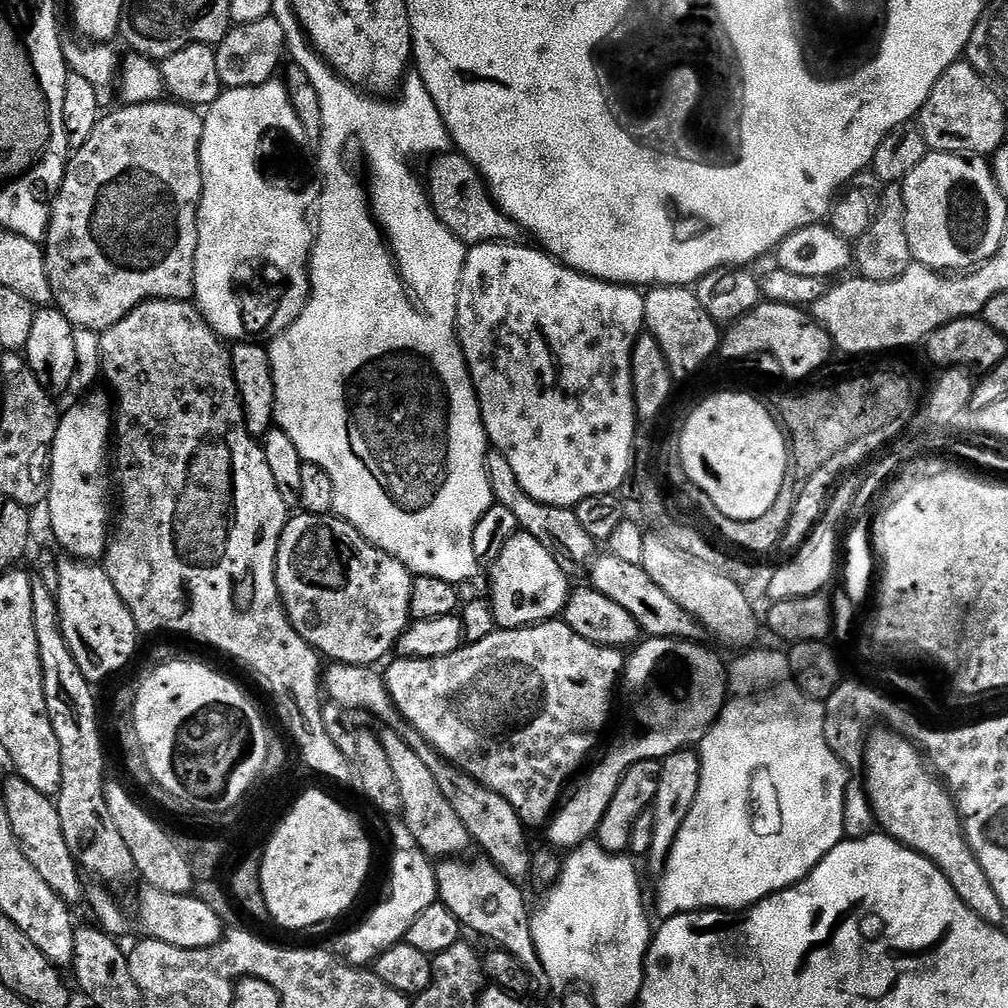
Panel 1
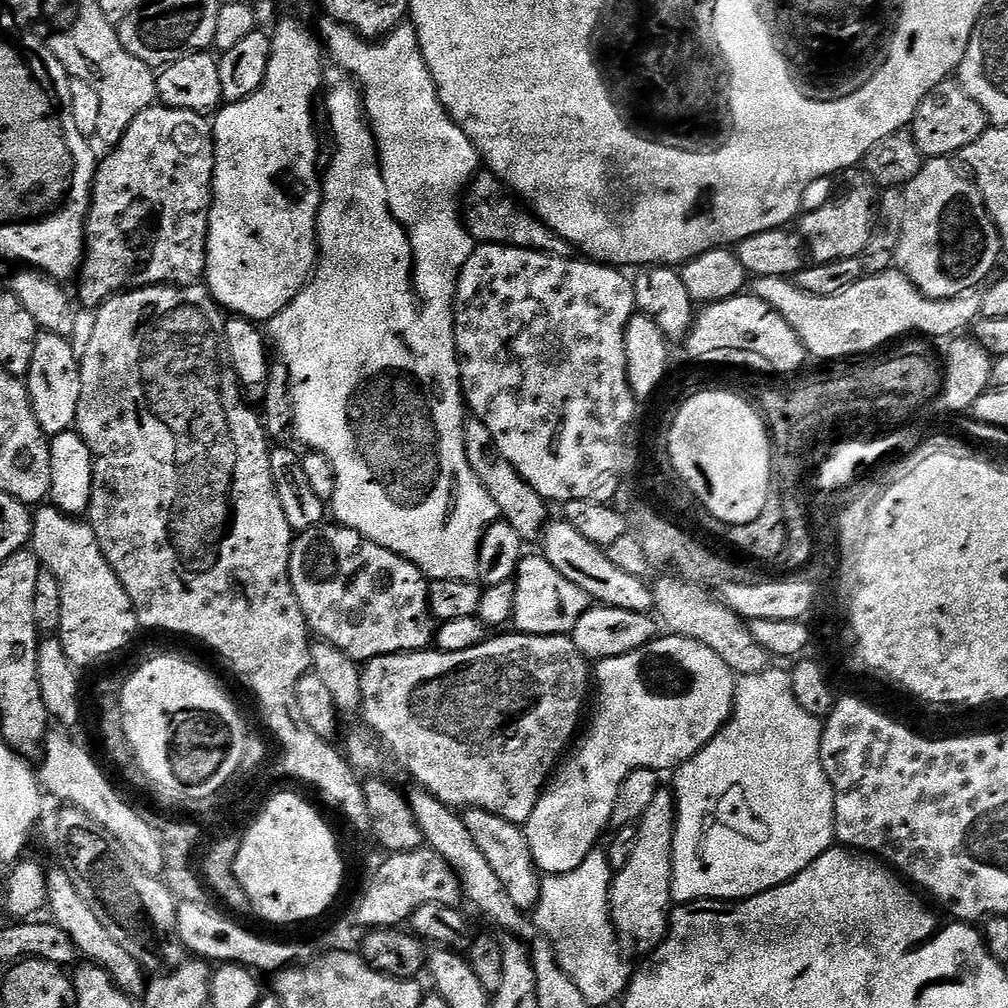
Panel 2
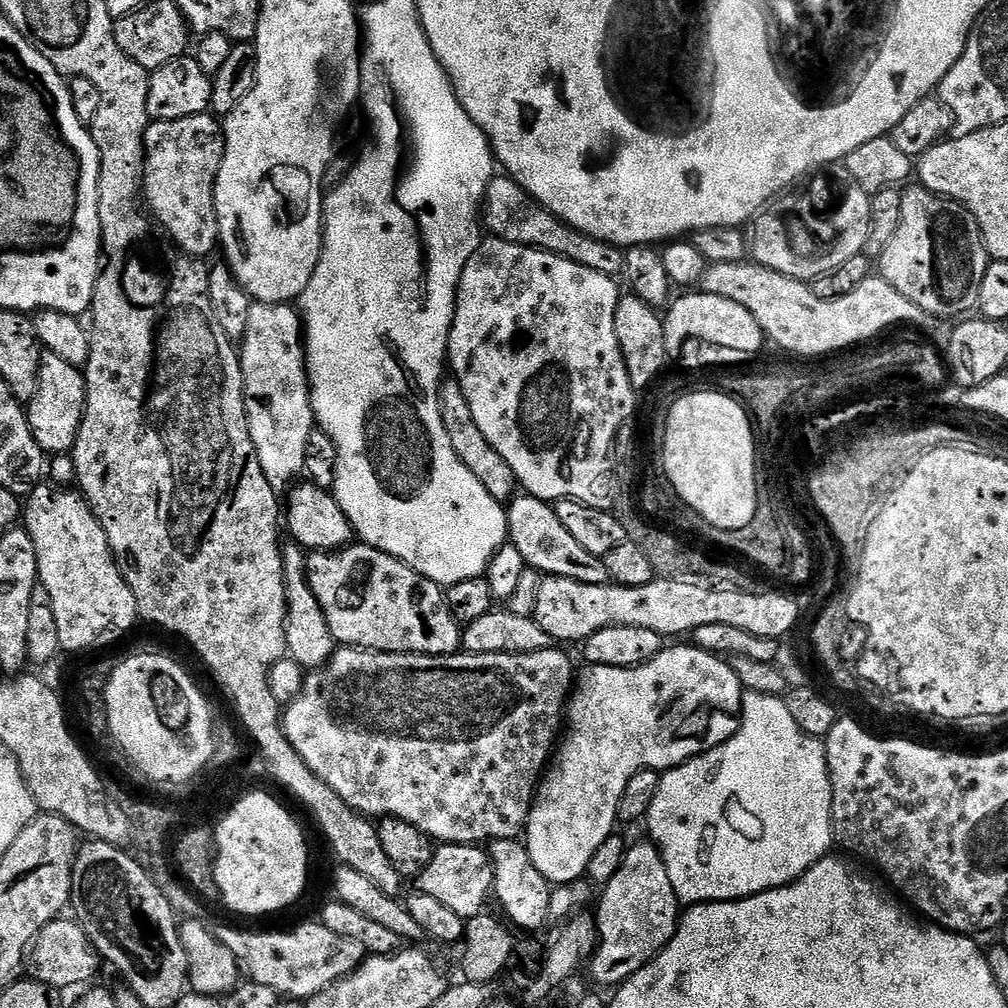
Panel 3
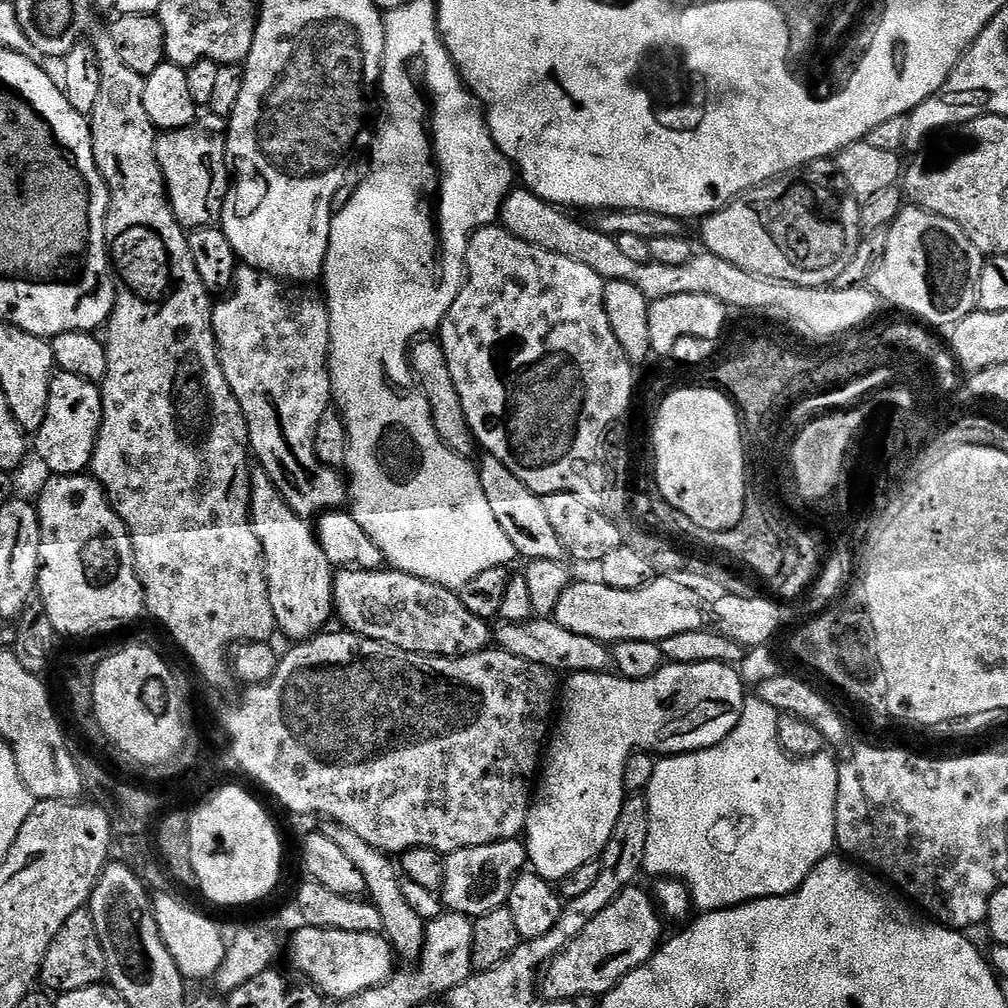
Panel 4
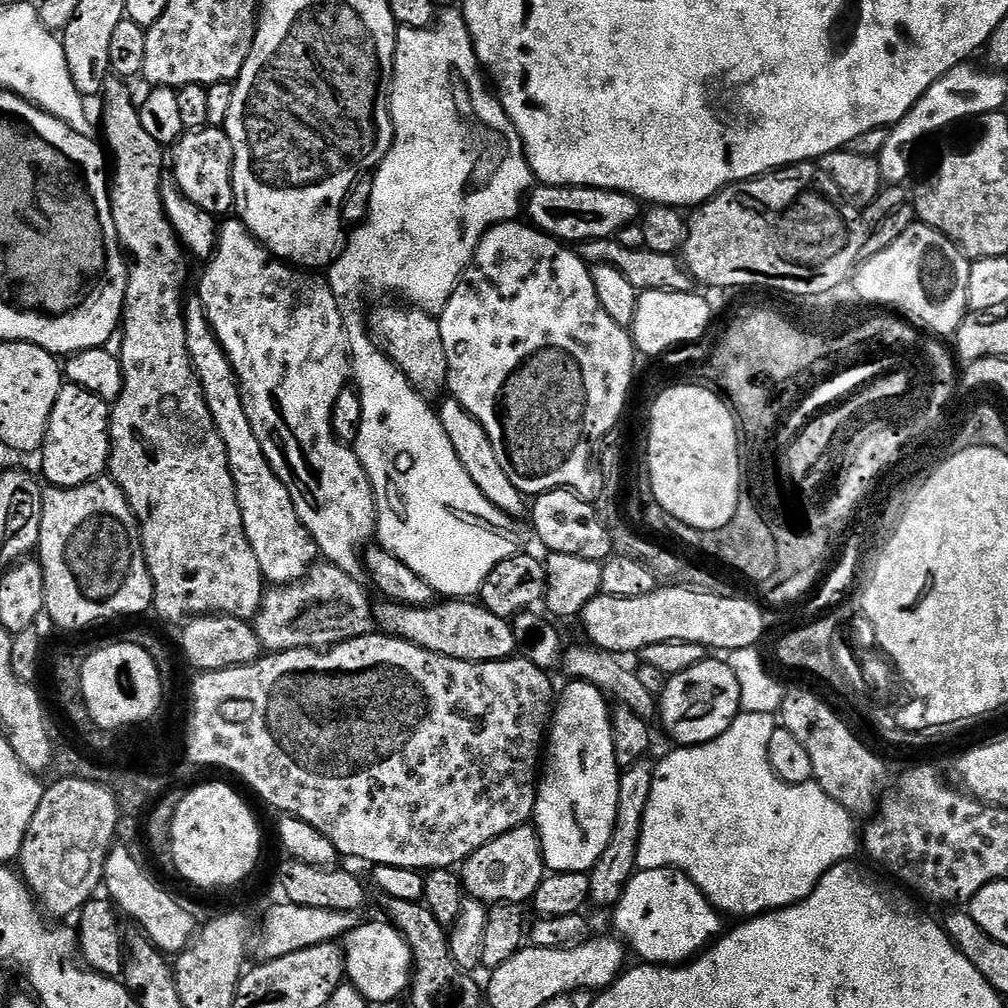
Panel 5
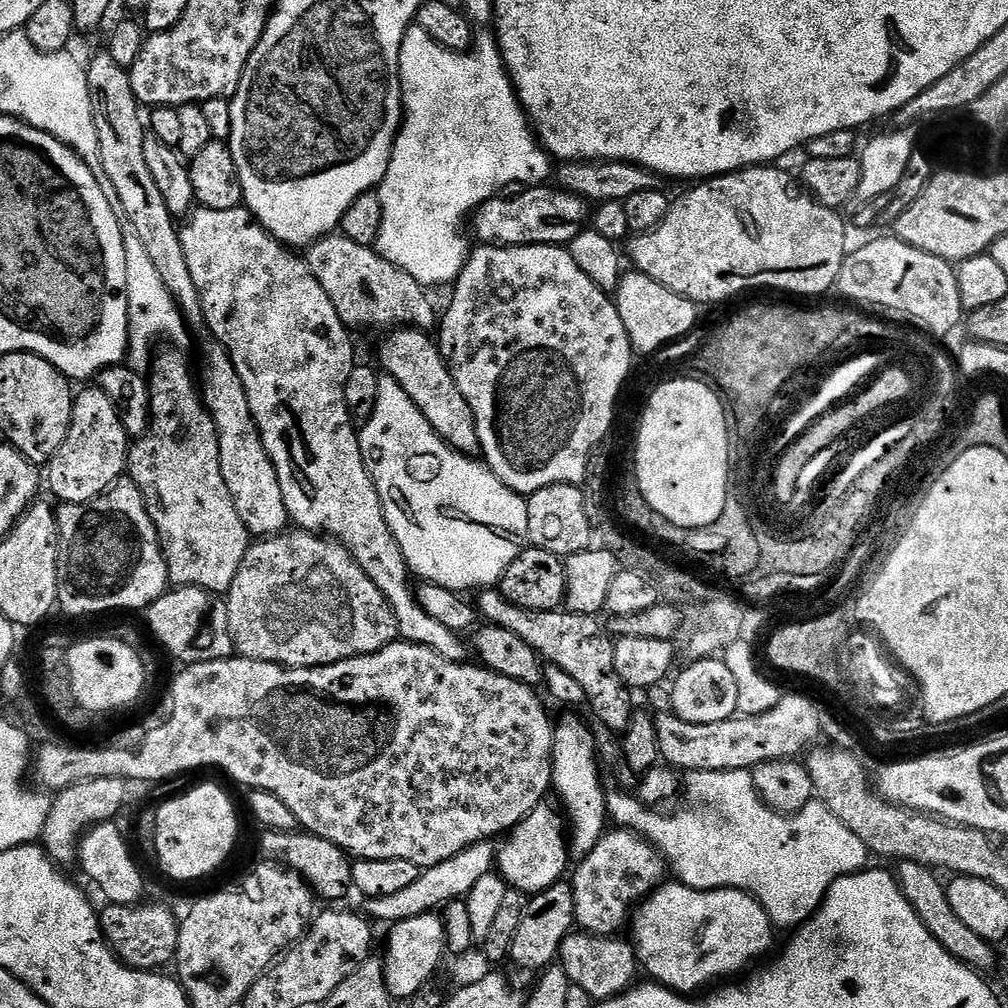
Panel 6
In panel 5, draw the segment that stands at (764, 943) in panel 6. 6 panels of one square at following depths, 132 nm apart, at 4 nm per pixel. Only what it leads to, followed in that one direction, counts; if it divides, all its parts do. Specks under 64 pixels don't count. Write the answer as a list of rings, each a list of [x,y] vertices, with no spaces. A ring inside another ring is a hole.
[[[676,868],[639,869],[624,887],[622,898],[615,904],[612,914],[612,924],[616,927],[615,935],[623,940],[631,951],[633,948],[641,956],[639,959],[646,964],[679,966],[699,956],[722,932],[721,913],[704,897],[702,890],[698,890],[695,882]]]

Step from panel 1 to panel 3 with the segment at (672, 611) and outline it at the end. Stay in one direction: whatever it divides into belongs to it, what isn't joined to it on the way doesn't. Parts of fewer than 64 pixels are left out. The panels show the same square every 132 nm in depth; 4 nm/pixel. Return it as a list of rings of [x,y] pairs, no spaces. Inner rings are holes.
[[[520,494],[507,505],[506,511],[508,513],[508,540],[518,548],[527,567],[536,569],[544,576],[574,578],[574,582],[582,582],[590,586],[609,583],[608,571],[603,559],[589,554],[566,531],[566,526],[558,522],[555,507],[549,501]]]

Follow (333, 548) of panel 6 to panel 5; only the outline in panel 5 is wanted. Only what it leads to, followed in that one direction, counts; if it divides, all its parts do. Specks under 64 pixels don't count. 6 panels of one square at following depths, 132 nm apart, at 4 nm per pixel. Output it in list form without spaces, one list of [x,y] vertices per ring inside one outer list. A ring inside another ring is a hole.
[[[317,562],[300,580],[269,587],[254,617],[261,649],[272,654],[299,648],[323,650],[369,635],[374,628],[374,604],[368,601],[364,586],[338,566]]]

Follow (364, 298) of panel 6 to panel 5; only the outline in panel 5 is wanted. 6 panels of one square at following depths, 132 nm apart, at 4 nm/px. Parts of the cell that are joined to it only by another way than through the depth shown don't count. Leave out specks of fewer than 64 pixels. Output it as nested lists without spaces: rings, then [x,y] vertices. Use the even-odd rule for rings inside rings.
[[[400,306],[404,308],[376,308],[367,317],[368,331],[375,344],[388,355],[389,360],[398,366],[398,370],[407,378],[421,397],[439,397],[448,386],[448,363],[446,362],[446,346],[442,346],[442,330],[440,321],[431,312],[424,312],[420,308]]]

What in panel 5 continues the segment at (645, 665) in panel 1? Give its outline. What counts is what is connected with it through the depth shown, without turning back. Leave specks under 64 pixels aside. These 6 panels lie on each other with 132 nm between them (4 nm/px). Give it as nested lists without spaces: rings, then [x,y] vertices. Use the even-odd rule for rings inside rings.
[[[715,658],[704,660],[698,666],[671,677],[658,696],[659,723],[664,723],[665,730],[680,746],[705,744],[718,738],[741,711],[738,678],[727,663],[719,664]],[[572,680],[564,689],[559,689],[558,699],[554,704],[554,711],[550,724],[550,747],[546,752],[546,759],[542,764],[542,779],[536,789],[536,810],[534,813],[534,827],[540,836],[540,845],[544,851],[544,863],[552,872],[591,872],[593,866],[602,858],[602,850],[612,837],[614,822],[618,814],[618,786],[620,785],[620,773],[622,769],[616,765],[614,758],[614,738],[612,737],[612,714],[610,711],[609,697],[605,696],[599,688],[587,684],[585,680]]]

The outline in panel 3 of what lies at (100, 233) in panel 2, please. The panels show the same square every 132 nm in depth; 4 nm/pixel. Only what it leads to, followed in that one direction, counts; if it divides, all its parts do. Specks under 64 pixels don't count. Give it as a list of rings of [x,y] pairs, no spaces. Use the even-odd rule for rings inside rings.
[[[205,114],[202,116],[191,116],[190,118],[178,118],[177,120],[153,120],[149,123],[148,129],[144,131],[144,182],[142,185],[142,196],[146,201],[146,208],[154,217],[155,223],[160,224],[168,231],[168,236],[173,245],[179,248],[181,252],[185,252],[187,256],[197,258],[208,258],[212,251],[217,251],[218,241],[220,239],[220,227],[216,221],[216,179],[218,178],[218,170],[222,166],[222,158],[224,157],[224,133],[222,124],[215,115]]]

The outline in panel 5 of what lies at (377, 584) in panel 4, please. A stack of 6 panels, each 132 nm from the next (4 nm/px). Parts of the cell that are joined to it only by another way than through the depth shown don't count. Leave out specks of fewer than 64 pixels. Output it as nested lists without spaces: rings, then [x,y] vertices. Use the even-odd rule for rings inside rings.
[[[448,598],[443,602],[430,604],[427,608],[412,608],[409,604],[391,602],[380,603],[384,604],[377,603],[374,608],[374,624],[385,636],[394,636],[397,640],[408,640],[411,644],[417,644],[418,647],[431,652],[475,664],[491,660],[507,660],[517,651],[513,625],[507,620],[498,618],[498,614],[490,614],[490,610],[486,610],[479,602],[469,602],[464,598]]]

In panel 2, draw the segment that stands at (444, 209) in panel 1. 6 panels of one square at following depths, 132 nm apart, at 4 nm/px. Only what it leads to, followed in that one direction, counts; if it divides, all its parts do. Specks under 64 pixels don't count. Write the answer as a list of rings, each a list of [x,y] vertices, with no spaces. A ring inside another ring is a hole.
[[[487,170],[477,171],[474,179],[464,189],[462,219],[464,227],[477,245],[507,244],[514,248],[532,248],[535,252],[545,252],[551,256],[571,257],[574,252],[572,245],[554,234],[554,230],[547,228],[531,208],[517,203],[513,193],[506,190],[493,172]]]

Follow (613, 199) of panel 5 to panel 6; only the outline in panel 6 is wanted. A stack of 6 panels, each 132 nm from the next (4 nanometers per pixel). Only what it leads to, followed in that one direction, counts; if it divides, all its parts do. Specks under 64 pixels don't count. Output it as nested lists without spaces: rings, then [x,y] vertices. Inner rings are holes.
[[[528,186],[517,196],[512,196],[509,200],[505,198],[497,198],[488,200],[485,204],[480,205],[475,213],[476,220],[476,236],[481,245],[484,246],[526,246],[527,244],[559,244],[561,246],[571,245],[574,238],[578,238],[578,234],[582,234],[585,228],[590,224],[590,204],[589,201],[583,200],[580,196],[575,196],[564,191],[559,186],[553,188],[544,188],[548,186]]]

